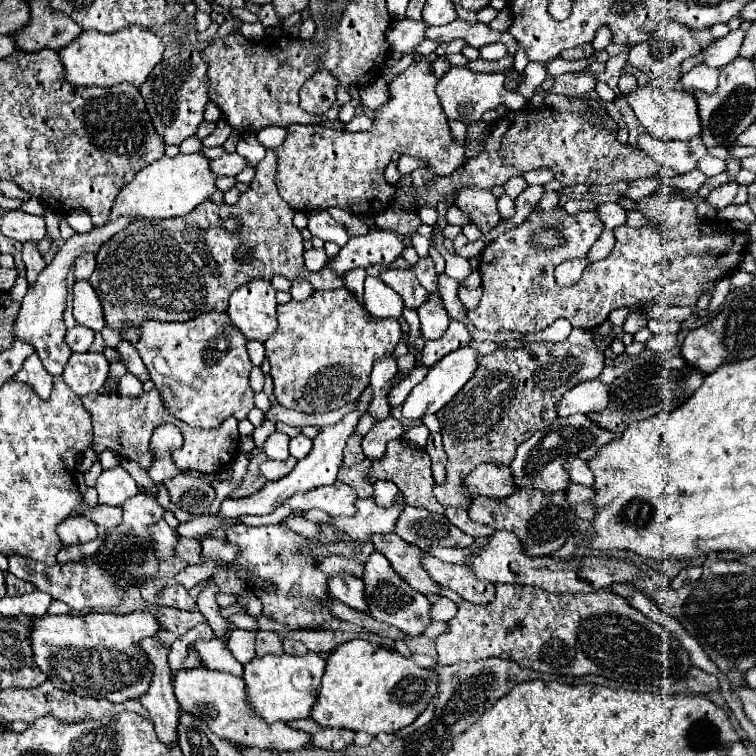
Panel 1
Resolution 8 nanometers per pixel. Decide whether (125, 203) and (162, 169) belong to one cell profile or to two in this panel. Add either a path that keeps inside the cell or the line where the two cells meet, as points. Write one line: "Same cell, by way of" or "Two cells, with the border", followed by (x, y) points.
Same cell, by way of (150, 193)

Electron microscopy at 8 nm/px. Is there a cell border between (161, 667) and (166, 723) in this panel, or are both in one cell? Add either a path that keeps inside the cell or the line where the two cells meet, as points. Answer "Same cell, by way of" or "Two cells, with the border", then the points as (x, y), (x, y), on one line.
Same cell, by way of (157, 699)

